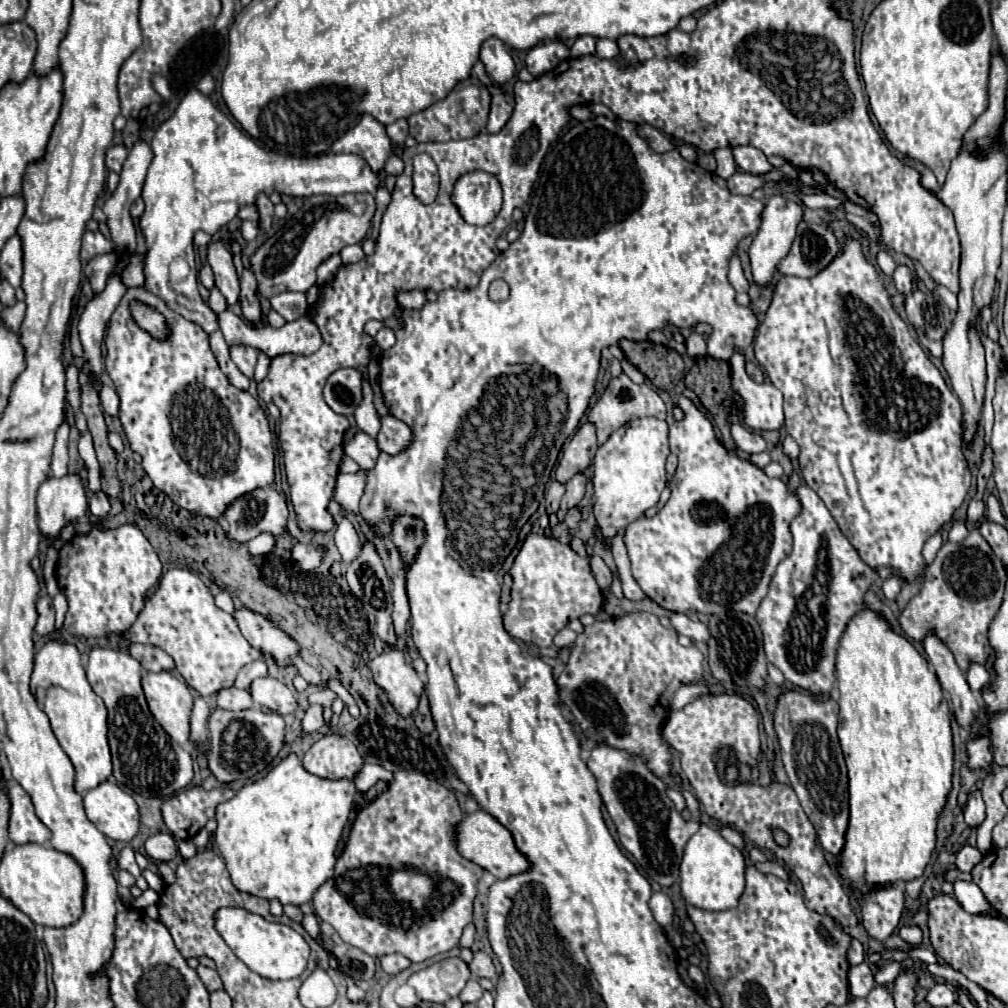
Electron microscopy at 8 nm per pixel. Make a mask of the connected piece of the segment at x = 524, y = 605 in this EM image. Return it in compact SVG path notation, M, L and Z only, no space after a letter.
M529 532L511 568L513 588L511 602L503 614L505 630L525 642L539 648L551 646L555 634L565 628L569 618L583 614L597 614L601 610L601 588L590 571L590 557L583 560L570 548L553 536Z

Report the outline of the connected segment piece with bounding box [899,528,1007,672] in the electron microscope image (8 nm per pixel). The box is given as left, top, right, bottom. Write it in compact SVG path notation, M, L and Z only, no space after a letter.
M975 528L963 542L945 542L937 552L933 564L923 574L919 594L907 604L899 616L899 624L907 636L921 640L925 634L935 632L953 652L959 668L965 672L971 662L985 664L991 654L987 642L987 628L1003 600L1007 572L995 558L987 540Z

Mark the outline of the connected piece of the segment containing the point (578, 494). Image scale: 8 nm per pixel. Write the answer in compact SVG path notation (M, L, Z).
M583 474L573 476L573 478L565 484L567 492L565 492L563 500L561 500L561 508L563 508L563 510L575 508L575 506L583 500L583 496L585 496L585 484L587 484L587 478L585 478Z

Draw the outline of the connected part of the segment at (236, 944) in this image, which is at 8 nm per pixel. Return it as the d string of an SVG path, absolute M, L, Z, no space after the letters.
M219 908L215 912L215 930L223 936L225 944L233 950L237 958L241 958L253 972L269 980L289 980L303 974L309 962L309 944L297 934L293 928L269 922L263 916L253 912L245 912L245 908Z

